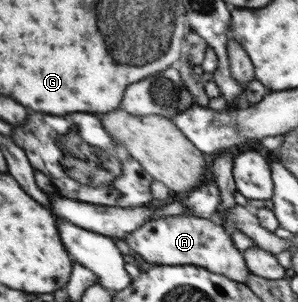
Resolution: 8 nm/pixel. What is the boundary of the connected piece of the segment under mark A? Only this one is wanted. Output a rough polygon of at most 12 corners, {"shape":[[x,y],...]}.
{"shape":[[160,217],[122,240],[151,265],[193,265],[247,283],[214,219]]}

